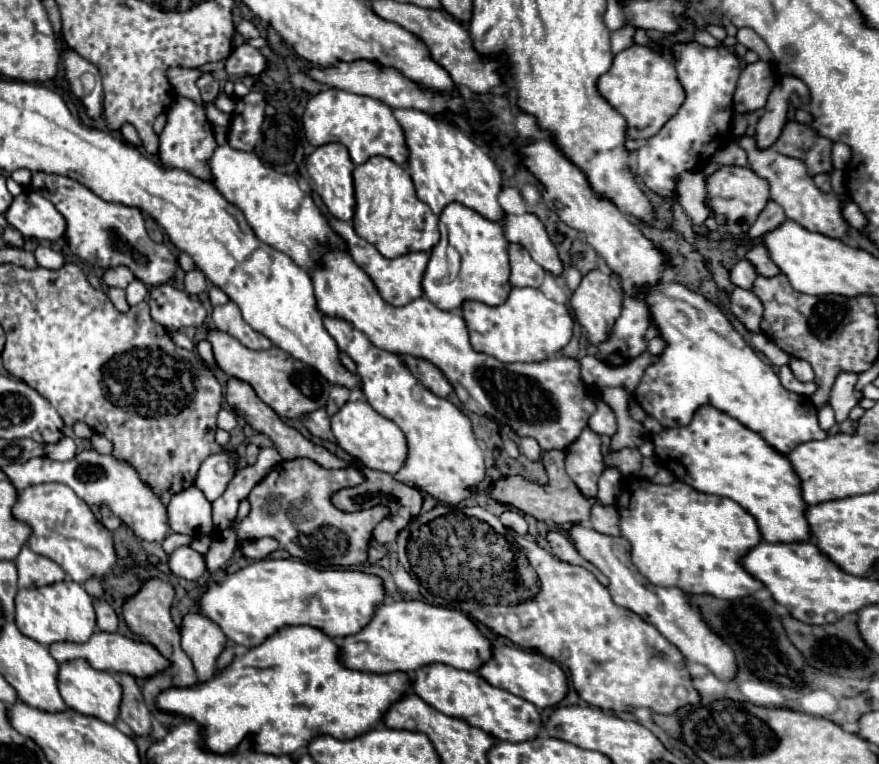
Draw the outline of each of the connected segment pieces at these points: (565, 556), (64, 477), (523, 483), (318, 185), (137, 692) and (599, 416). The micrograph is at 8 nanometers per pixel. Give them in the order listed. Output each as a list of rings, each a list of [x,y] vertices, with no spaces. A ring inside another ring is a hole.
[[[559,530],[549,532],[549,534],[547,534],[547,542],[549,542],[549,546],[551,546],[551,552],[553,552],[559,560],[571,562],[571,564],[575,564],[575,566],[583,566],[583,568],[587,568],[589,572],[593,572],[595,578],[597,578],[603,586],[609,584],[609,580],[607,580],[605,574],[601,574],[591,562],[587,562],[585,558],[581,558],[581,556],[577,554],[577,550],[573,548],[571,540],[569,540],[565,534],[559,534]]]
[[[83,450],[67,462],[57,462],[47,456],[39,456],[39,458],[27,460],[25,464],[5,466],[3,472],[11,478],[17,490],[25,490],[27,486],[45,484],[45,482],[67,484],[89,506],[107,504],[121,518],[121,522],[125,522],[141,540],[147,540],[147,542],[163,540],[165,534],[169,532],[167,508],[159,502],[159,498],[155,498],[153,490],[139,480],[131,464],[121,462],[113,456],[103,456],[95,450]]]
[[[549,450],[542,453],[542,464],[547,473],[549,482],[545,486],[535,486],[533,482],[513,476],[513,478],[501,478],[493,484],[493,498],[501,504],[511,504],[523,510],[525,514],[531,514],[537,520],[553,520],[555,524],[585,524],[589,522],[591,508],[597,504],[597,498],[585,498],[579,488],[571,482],[571,478],[565,472],[565,452],[561,450]]]
[[[323,144],[315,148],[315,152],[306,159],[302,175],[308,180],[312,190],[315,190],[325,202],[327,210],[339,220],[351,220],[355,212],[355,192],[353,192],[353,172],[355,164],[343,144]]]
[[[117,674],[117,682],[123,688],[123,702],[121,702],[121,720],[129,724],[133,734],[147,736],[151,734],[151,714],[145,706],[141,688],[137,680],[129,674]]]
[[[603,400],[597,402],[595,414],[589,418],[589,428],[593,432],[597,432],[597,434],[607,434],[607,436],[615,434],[615,430],[617,430],[615,414],[613,414],[613,410]]]

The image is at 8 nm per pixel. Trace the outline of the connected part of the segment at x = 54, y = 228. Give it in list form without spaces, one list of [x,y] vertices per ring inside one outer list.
[[[25,190],[7,210],[7,222],[19,230],[25,238],[37,240],[59,240],[65,234],[65,218],[63,214],[41,194]]]

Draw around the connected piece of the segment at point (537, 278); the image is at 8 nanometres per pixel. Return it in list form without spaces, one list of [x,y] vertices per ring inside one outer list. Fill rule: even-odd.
[[[519,244],[509,246],[509,262],[511,262],[511,286],[531,286],[539,288],[545,276],[545,270],[523,250]]]

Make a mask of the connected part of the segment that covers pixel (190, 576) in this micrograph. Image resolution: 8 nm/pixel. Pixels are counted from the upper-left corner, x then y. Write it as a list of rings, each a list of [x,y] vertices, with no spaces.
[[[183,546],[169,556],[169,568],[173,574],[185,580],[197,580],[205,572],[205,558],[193,548]]]

